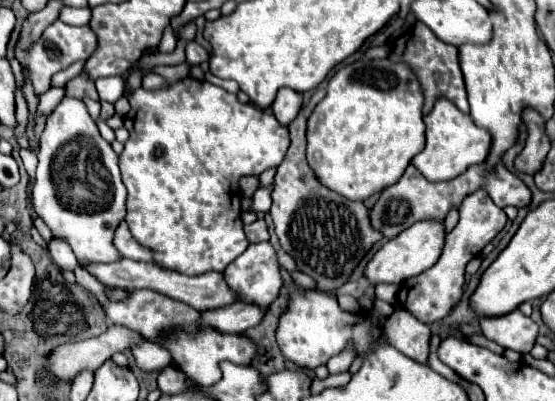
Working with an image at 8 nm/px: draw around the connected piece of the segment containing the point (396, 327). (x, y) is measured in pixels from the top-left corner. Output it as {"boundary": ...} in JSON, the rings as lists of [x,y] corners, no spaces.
{"boundary":[[[397,308],[383,326],[385,342],[393,344],[407,358],[427,364],[431,348],[431,330],[427,324],[413,318],[405,308]]]}

